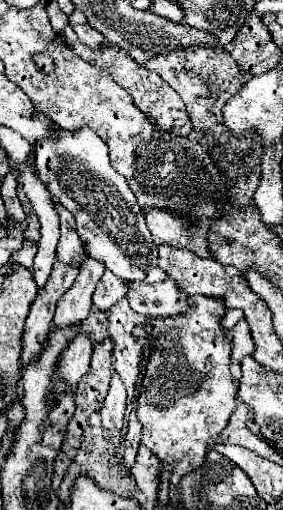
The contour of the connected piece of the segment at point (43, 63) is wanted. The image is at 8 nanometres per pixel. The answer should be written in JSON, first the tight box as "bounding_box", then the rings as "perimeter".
{"bounding_box":[33,54,54,74],"perimeter":[[[36,54],[33,56],[33,60],[38,70],[45,74],[49,74],[54,69],[54,62],[52,58],[47,54]]]}

